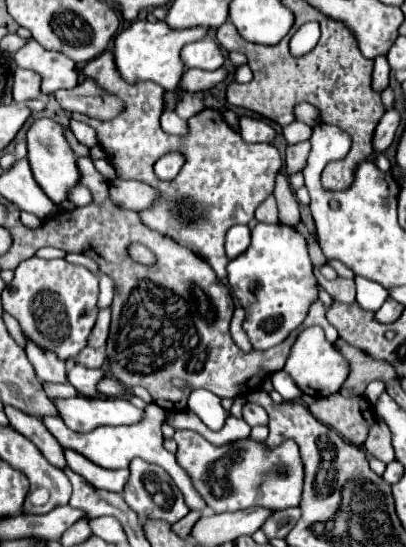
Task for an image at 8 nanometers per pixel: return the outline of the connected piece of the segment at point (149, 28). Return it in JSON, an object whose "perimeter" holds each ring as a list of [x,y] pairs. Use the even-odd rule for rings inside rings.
{"perimeter":[[[134,21],[128,29],[120,31],[114,39],[116,67],[128,83],[154,81],[154,83],[160,83],[166,91],[174,91],[186,71],[184,61],[180,57],[182,47],[192,41],[200,41],[206,35],[208,35],[208,27],[202,27],[202,25],[188,27],[188,29],[170,29],[164,21],[156,21],[156,23]]]}

